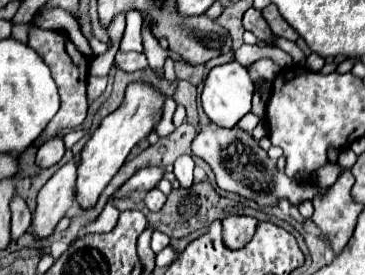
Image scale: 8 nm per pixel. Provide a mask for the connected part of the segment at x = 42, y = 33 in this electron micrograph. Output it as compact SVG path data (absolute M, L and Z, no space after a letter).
M35 21L29 23L29 45L43 57L43 61L47 61L47 65L51 67L53 79L59 87L59 95L61 95L61 109L57 111L57 115L51 119L51 123L47 125L47 129L39 135L41 143L55 139L55 135L59 135L61 129L69 129L69 127L79 127L87 115L87 77L89 77L89 63L91 57L83 55L75 43L71 41L67 31L59 31L59 29L41 29L39 25L35 25Z

